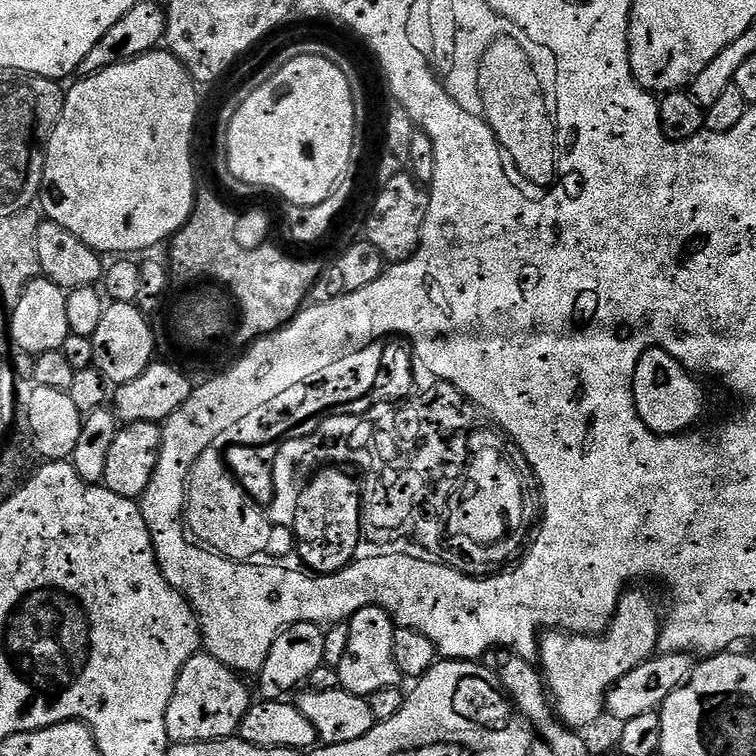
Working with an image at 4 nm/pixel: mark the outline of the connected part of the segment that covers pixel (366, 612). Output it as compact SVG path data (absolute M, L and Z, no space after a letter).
M371 604L369 608L355 612L347 625L350 630L350 646L339 667L340 687L345 692L365 698L374 694L374 690L397 687L402 677L398 662L394 662L394 630L397 625L392 615L377 604Z

